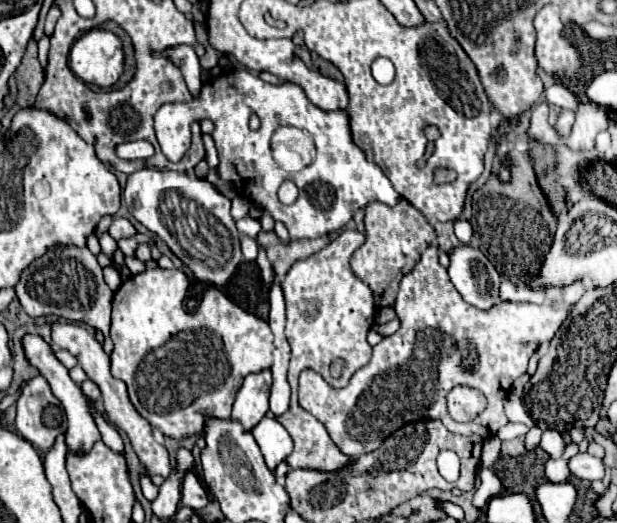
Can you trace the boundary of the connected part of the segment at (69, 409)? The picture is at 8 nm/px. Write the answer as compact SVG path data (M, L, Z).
M26 333L24 339L22 339L22 347L24 347L24 353L26 353L26 359L30 361L30 365L34 365L42 375L44 379L50 383L52 387L52 393L60 399L60 403L64 405L64 411L66 411L66 417L68 417L68 431L66 431L66 445L68 445L68 451L76 453L76 455L82 455L86 451L90 451L90 447L100 439L100 431L98 427L94 425L94 419L88 411L88 399L82 395L80 387L70 379L68 375L68 369L58 361L58 357L54 355L54 349L48 341L44 341L40 335L34 335L34 333Z

